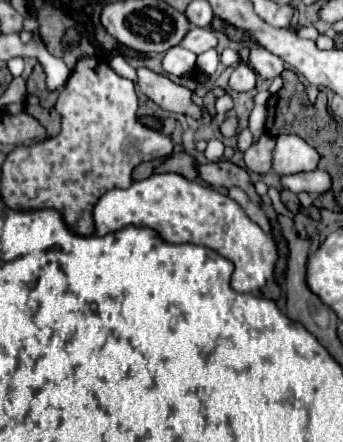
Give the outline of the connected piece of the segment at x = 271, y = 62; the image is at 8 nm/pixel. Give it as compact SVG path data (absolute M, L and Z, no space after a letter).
M254 44L252 46L252 52L250 52L250 62L252 62L252 68L262 76L262 78L274 78L274 76L280 76L280 72L284 70L284 62L270 54L266 48Z

